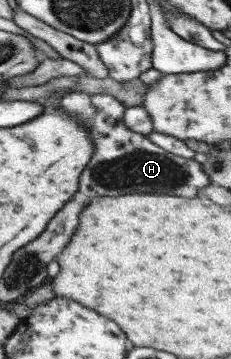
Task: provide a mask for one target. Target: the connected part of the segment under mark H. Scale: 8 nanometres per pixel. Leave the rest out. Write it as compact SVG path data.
M84 89L80 91L68 91L63 94L63 97L60 97L59 100L59 108L55 110L63 111L69 116L73 116L74 118L79 118L83 124L85 124L86 128L89 128L89 134L91 134L91 140L93 140L94 147L94 156L90 158L90 163L86 168L84 168L84 172L80 175L79 180L79 192L82 194L86 194L89 198L94 198L94 196L122 196L122 194L170 194L170 196L184 196L184 198L198 198L200 197L199 190L205 186L208 186L211 181L206 176L206 172L202 169L202 164L198 163L195 159L187 159L180 156L175 156L174 154L166 152L166 149L160 148L156 146L145 134L138 134L133 130L130 130L125 123L124 113L127 107L125 104L122 104L117 98L106 93L106 94L90 94L86 93Z

